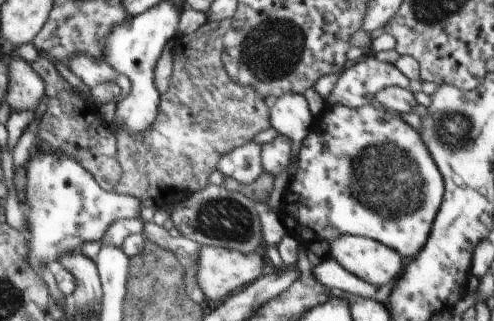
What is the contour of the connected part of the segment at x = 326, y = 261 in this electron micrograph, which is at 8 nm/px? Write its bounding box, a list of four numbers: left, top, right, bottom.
[313,257,379,300]

